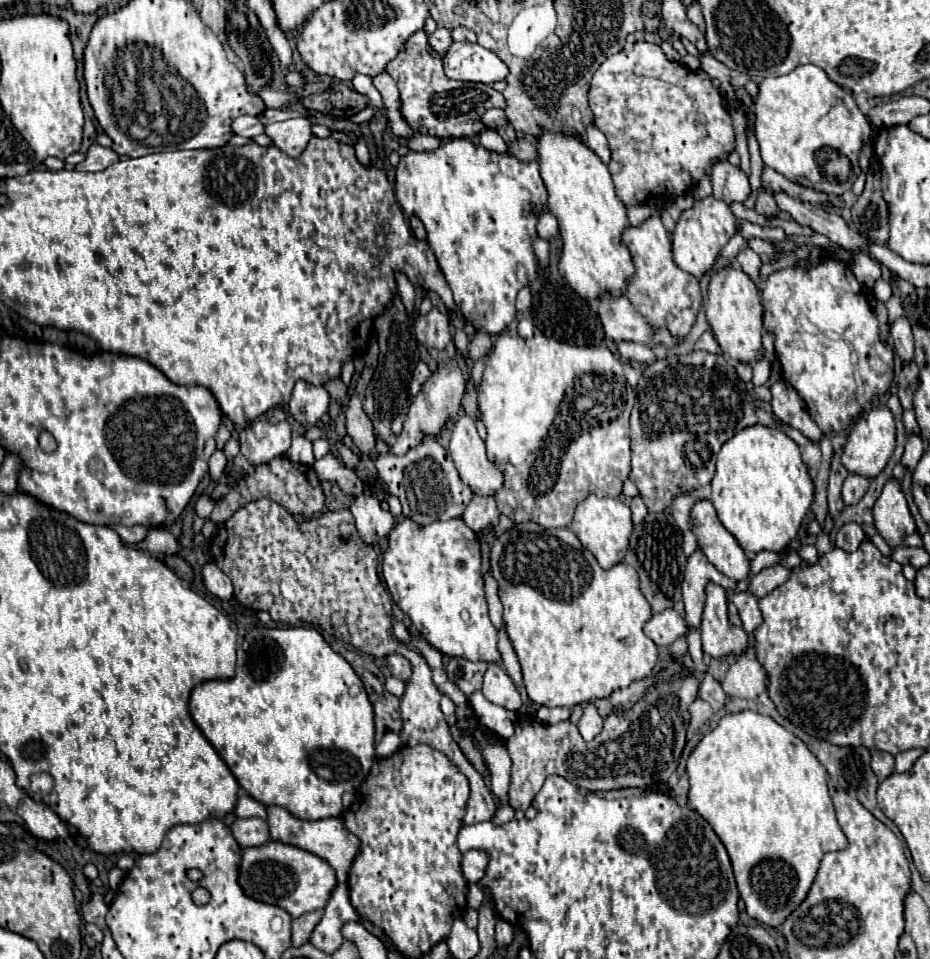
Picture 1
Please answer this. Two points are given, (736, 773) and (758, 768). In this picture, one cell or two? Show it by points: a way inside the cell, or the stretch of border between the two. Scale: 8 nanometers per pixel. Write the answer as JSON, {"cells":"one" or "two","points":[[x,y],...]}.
{"cells":"one","points":[[751,765]]}

